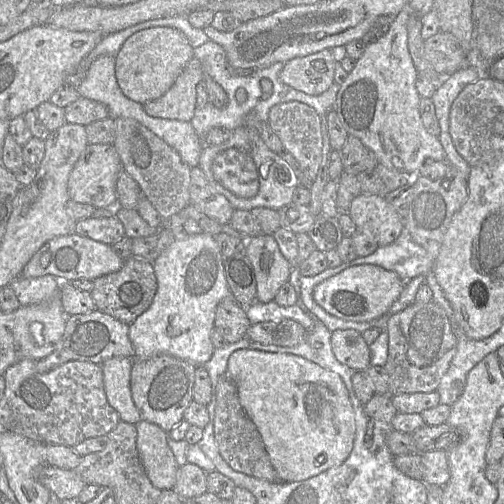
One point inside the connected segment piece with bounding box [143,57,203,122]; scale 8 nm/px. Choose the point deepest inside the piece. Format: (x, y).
(179, 103)

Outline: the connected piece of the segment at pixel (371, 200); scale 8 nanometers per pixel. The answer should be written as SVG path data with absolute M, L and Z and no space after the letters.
M361 193L352 200L348 213L357 230L370 235L378 246L393 243L404 227L403 219L383 196Z

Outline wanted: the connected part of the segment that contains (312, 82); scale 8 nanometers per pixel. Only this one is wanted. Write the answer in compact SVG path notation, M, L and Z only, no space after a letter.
M331 49L285 62L281 81L308 95L320 95L334 83L335 62Z

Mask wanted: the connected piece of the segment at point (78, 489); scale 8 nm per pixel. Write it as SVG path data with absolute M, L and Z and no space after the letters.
M43 465L37 470L37 479L61 501L76 502L87 486L74 470L63 470L48 465Z

